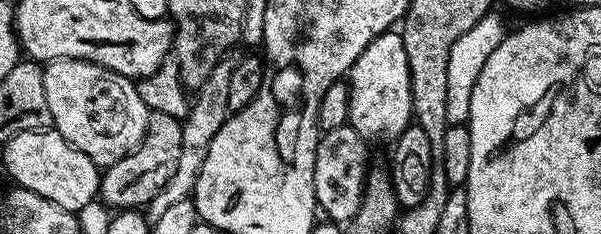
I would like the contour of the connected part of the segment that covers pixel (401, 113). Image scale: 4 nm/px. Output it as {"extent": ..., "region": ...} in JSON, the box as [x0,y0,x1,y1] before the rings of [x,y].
{"extent":[346,30,413,141],"region":[[[399,30],[383,31],[381,35],[374,37],[374,41],[370,41],[370,45],[366,45],[366,49],[362,49],[358,61],[354,61],[351,71],[346,76],[346,82],[350,89],[350,113],[347,126],[352,127],[354,133],[358,133],[358,137],[362,137],[366,141],[388,138],[391,140],[413,122],[410,65],[406,57],[404,36]]]}

